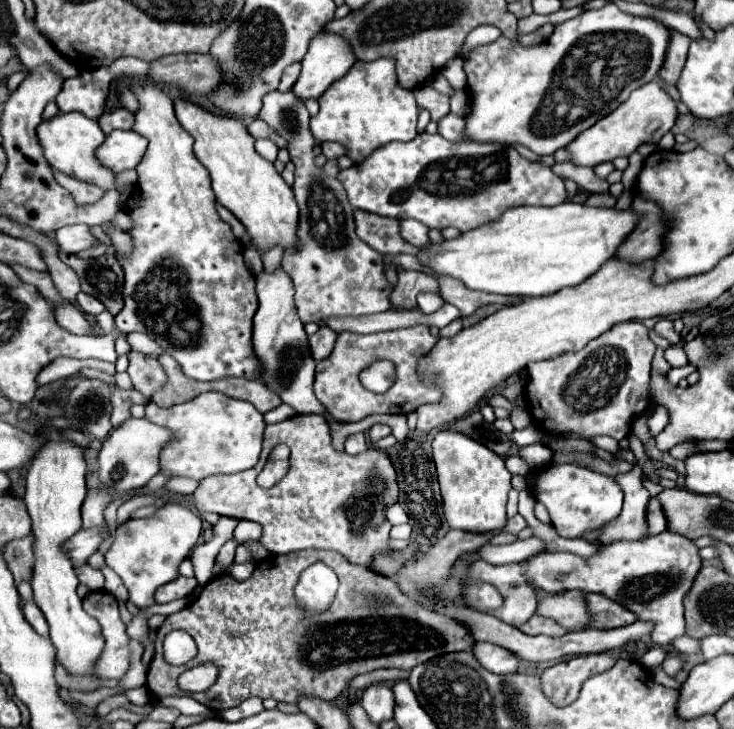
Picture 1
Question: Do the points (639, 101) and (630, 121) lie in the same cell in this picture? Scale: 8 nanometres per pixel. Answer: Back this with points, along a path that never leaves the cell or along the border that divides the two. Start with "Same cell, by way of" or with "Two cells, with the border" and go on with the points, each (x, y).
Same cell, by way of (633, 111)

